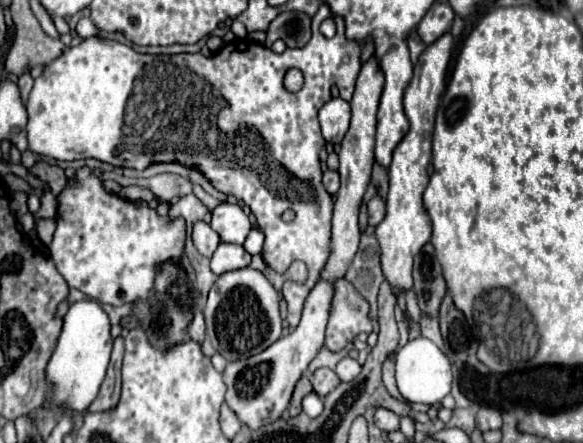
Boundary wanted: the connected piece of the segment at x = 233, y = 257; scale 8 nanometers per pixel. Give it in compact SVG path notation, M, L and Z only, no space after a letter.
M221 242L211 258L211 270L217 276L225 272L247 268L249 264L251 264L251 254L243 246L227 244L227 242Z

